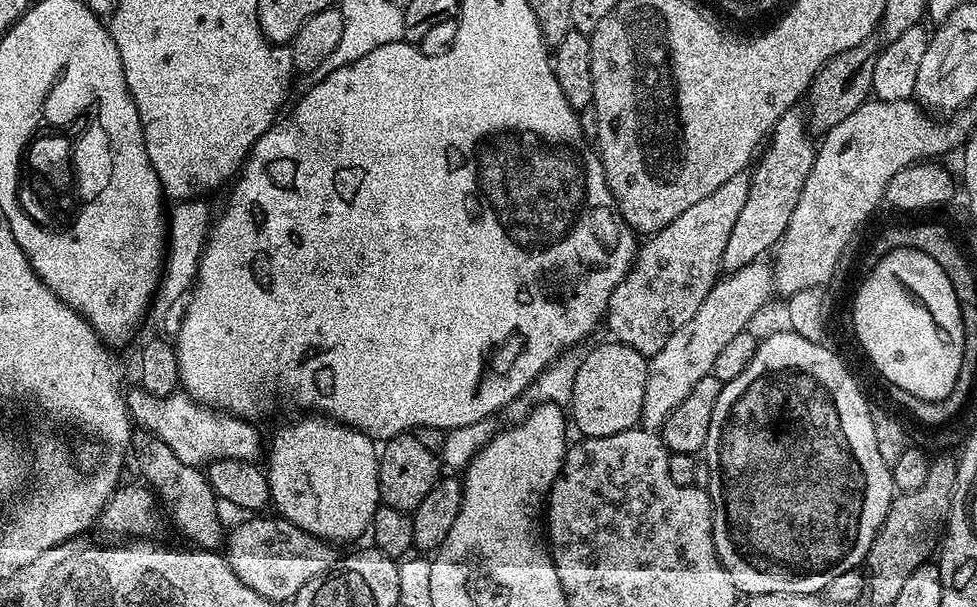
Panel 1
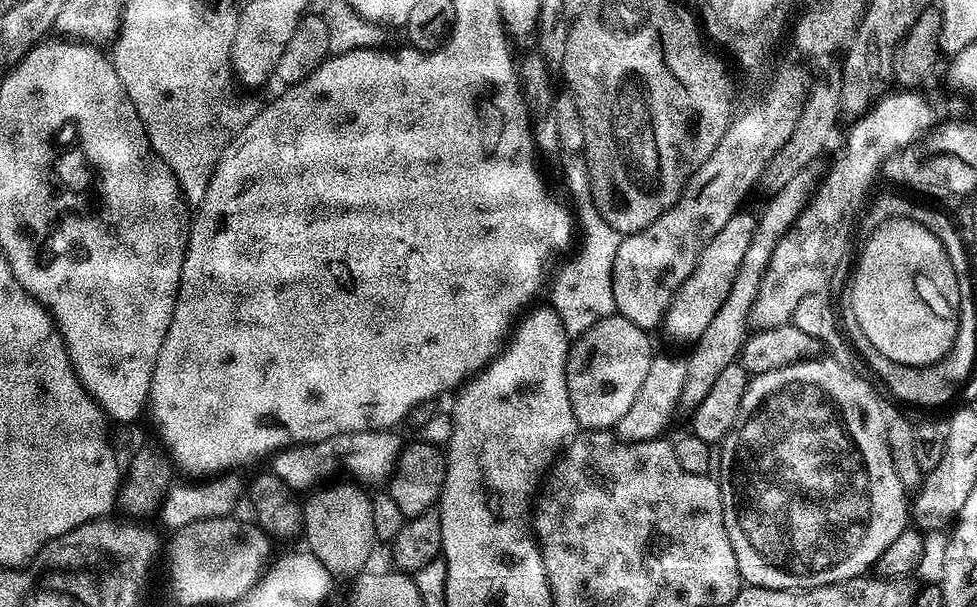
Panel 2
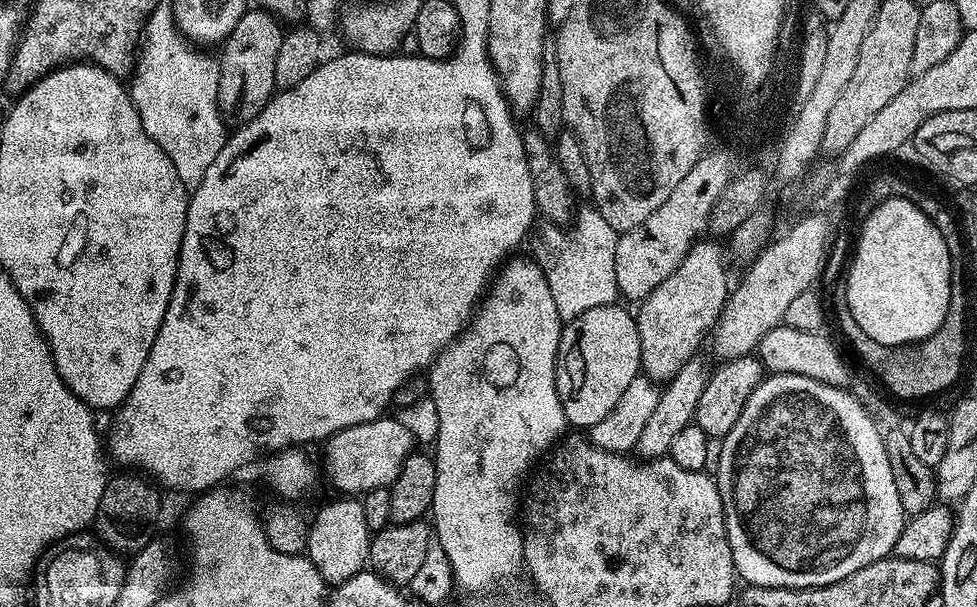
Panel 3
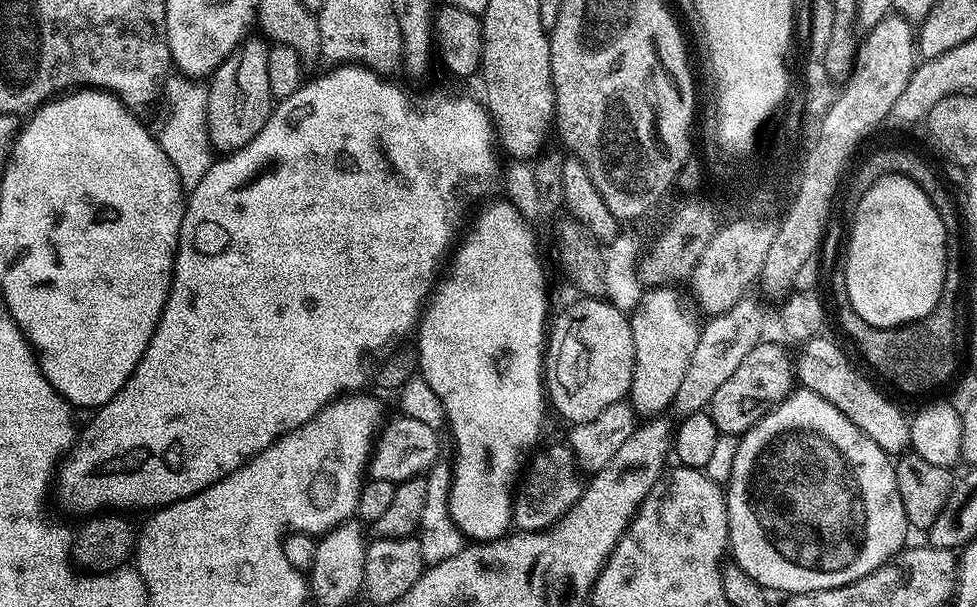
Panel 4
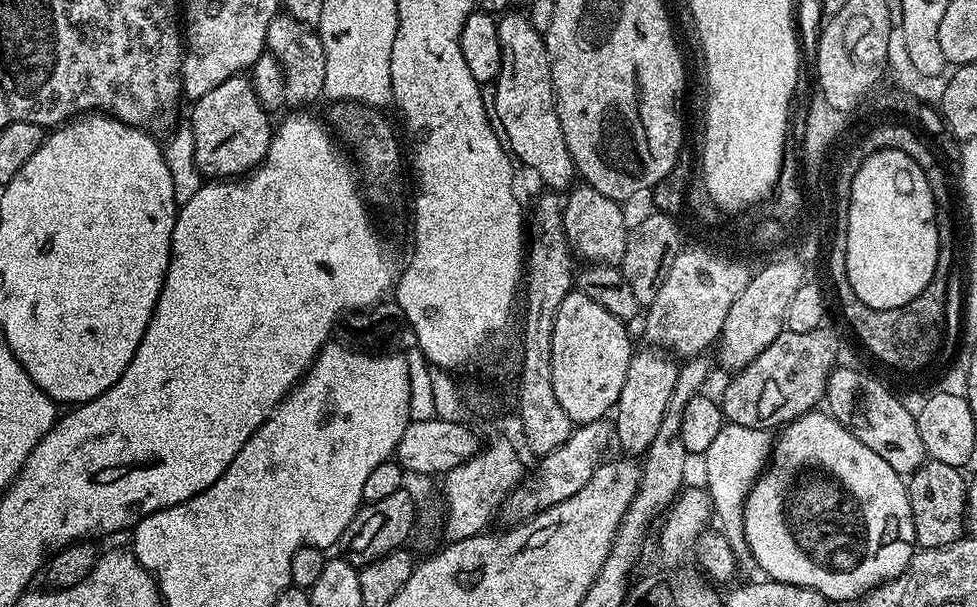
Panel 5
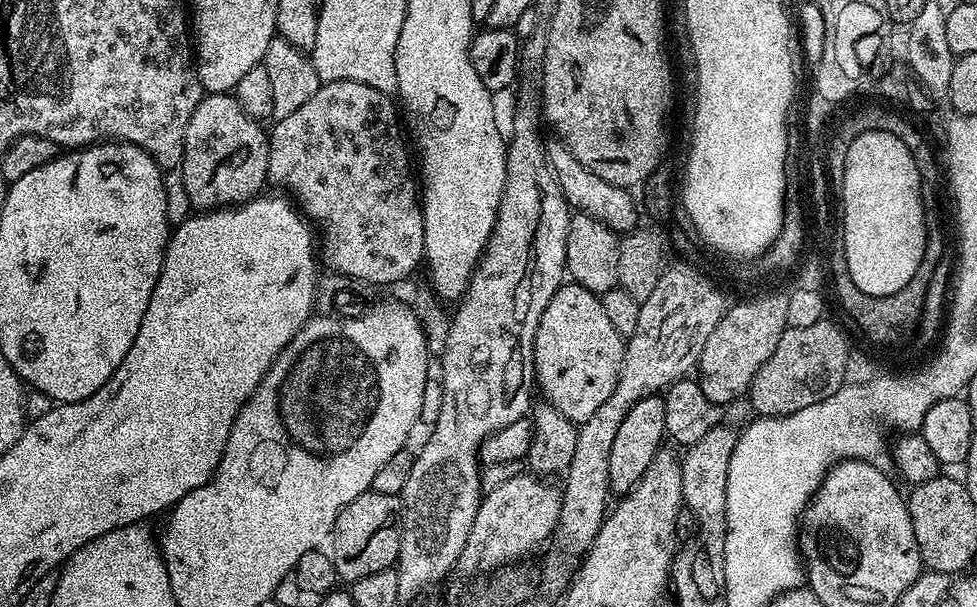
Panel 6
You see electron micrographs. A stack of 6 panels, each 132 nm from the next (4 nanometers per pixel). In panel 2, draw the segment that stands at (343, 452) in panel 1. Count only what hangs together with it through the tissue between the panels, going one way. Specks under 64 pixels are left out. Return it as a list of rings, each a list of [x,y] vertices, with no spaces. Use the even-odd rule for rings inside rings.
[[[347,483],[317,487],[307,493],[308,501],[302,504],[302,536],[308,539],[307,551],[326,566],[328,573],[340,576],[359,573],[376,540],[369,493],[364,493],[367,491],[359,483]]]

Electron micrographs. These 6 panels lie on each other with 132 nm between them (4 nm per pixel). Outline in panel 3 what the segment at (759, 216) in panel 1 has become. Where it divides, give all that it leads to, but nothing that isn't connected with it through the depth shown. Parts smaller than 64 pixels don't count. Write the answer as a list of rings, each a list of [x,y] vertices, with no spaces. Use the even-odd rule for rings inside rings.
[[[701,239],[693,244],[686,254],[684,261],[676,267],[674,274],[670,274],[663,282],[648,295],[647,299],[639,303],[640,312],[635,313],[636,325],[638,326],[638,338],[640,339],[640,366],[643,375],[652,382],[667,382],[686,366],[686,362],[697,355],[700,348],[700,339],[705,339],[706,334],[711,333],[716,327],[716,320],[724,303],[728,301],[730,283],[728,276],[724,273],[724,256],[720,248],[711,239]]]

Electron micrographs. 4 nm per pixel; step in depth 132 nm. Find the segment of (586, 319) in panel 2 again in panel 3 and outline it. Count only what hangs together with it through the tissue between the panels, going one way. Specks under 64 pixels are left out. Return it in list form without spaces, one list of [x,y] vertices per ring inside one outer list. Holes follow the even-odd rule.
[[[587,207],[582,208],[575,217],[576,238],[567,239],[559,225],[542,218],[533,225],[526,240],[531,259],[545,275],[554,306],[565,321],[595,306],[615,303],[619,297],[617,274],[614,271],[619,233],[595,207]]]

